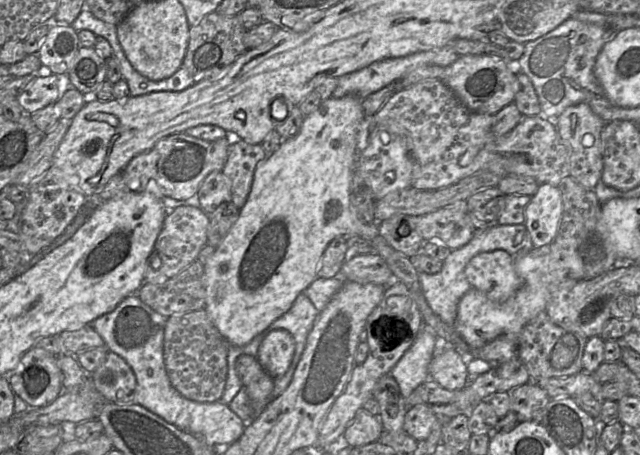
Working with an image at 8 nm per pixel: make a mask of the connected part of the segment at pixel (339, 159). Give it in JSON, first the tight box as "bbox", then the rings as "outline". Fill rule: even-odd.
{"bbox":[203,94,518,365],"outline":[[[352,94],[322,100],[319,108],[304,118],[297,136],[283,140],[277,151],[258,163],[249,195],[244,206],[239,209],[237,221],[203,264],[203,284],[206,291],[204,310],[230,345],[244,346],[285,314],[297,296],[304,293],[317,278],[322,255],[331,240],[335,237],[358,236],[368,240],[376,248],[375,254],[384,259],[394,279],[406,286],[419,308],[422,323],[433,329],[440,347],[452,347],[467,360],[477,358],[492,365],[506,363],[518,357],[518,336],[511,333],[501,334],[484,346],[471,349],[453,325],[444,323],[430,309],[418,280],[419,272],[410,258],[394,250],[380,236],[377,224],[379,222],[367,225],[357,218],[351,202],[350,185],[359,159],[359,130],[368,117],[362,101],[363,98]]]}

